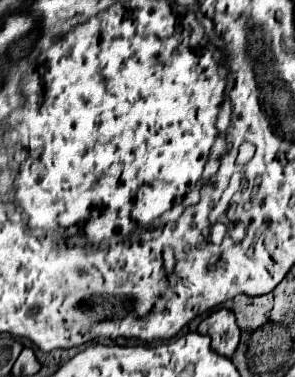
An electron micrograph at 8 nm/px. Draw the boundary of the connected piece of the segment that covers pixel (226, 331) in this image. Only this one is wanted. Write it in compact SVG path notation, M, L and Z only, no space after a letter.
M229 309L213 311L205 321L201 321L201 335L211 337L211 349L223 357L231 357L239 345L239 327L235 323L235 315Z

